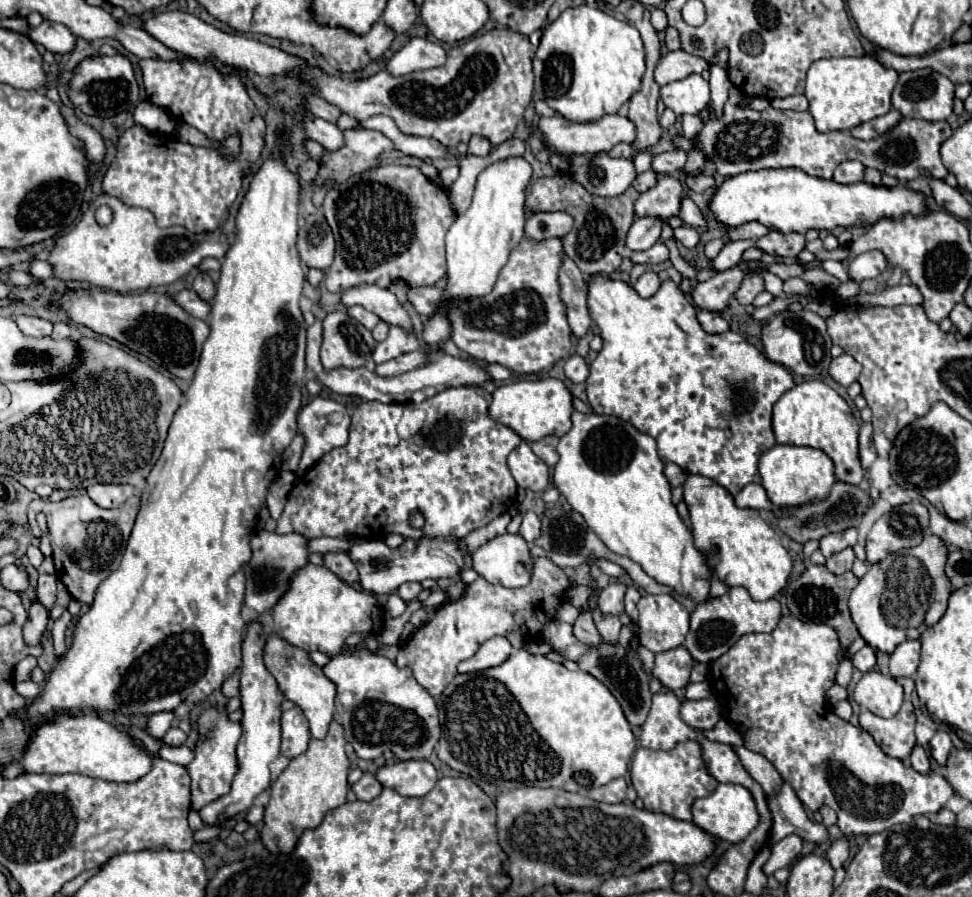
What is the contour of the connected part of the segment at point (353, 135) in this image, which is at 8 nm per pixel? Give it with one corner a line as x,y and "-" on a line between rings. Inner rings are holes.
349,129
345,131
345,147
341,147
335,153
325,151
315,183
323,185
331,179
343,183
351,175
375,167
377,157
383,151
391,151
391,149
393,143
379,131

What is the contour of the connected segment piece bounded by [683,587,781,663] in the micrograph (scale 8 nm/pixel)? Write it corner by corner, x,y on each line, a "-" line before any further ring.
731,587
727,595
707,599
695,605
691,613
691,629
687,633
687,639
683,641
683,647
687,647
687,651
695,661
709,663
725,655
729,647
735,645
737,639
747,633
771,633
777,627
779,617
781,617
779,601
775,599
755,601
751,599
745,587

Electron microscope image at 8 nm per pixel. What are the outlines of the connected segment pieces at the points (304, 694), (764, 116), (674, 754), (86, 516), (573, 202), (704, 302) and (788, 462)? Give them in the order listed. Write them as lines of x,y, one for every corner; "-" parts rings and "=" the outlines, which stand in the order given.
269,635
265,649
263,649
263,663
267,671
275,677
279,691
287,701
293,701
297,707
303,709
307,721
309,721
309,731
315,739
323,739
327,735
329,723
333,719
333,709
335,709
335,685
323,675
323,669
317,667
311,659
309,653
287,643
285,639
277,635
=
731,95
731,99
727,99
725,103
725,111
721,117
717,119
709,119
703,129
699,131
699,135
695,139
687,139
685,135
675,135
673,137
673,145
675,149
681,149
685,153
699,149
703,151
703,155
707,157
707,163
711,161
715,165
715,171
723,177
733,177
739,173
747,173
747,171
759,171
759,169
779,169
779,167
797,167
803,169
805,173
813,175
813,177
821,177
821,179
831,179
833,171
839,163
847,161
847,159
859,159
865,167
875,167
885,175
891,175
899,181
911,181
919,175
923,177
935,177
935,179
945,179
947,177
947,169
941,161
939,155
939,147
945,139
951,137
951,127
947,121
921,121
921,119
907,119
903,117
901,123
897,127
893,127
887,135
881,135
873,141
861,141
851,137
845,131
837,131
837,133
829,133
823,135
813,127
813,117
809,111
779,111
779,109
765,109
765,111
753,111
749,107
743,105
743,99
739,99
737,95
=
693,741
679,743
671,751
653,751
653,749
637,749
631,763
631,781
637,795
643,799
647,811
667,813
675,819
691,821
691,803
697,797
705,797
715,791
719,785
703,767
703,759
699,755
699,745
=
89,495
67,497
57,503
37,499
31,503
29,523
35,529
35,533
39,535
35,515
45,513
57,575
65,583
71,597
75,597
81,603
91,605
99,583
109,573
113,573
123,559
123,551
125,551
127,539
131,535
131,527
135,523
137,511
139,511
139,497
127,499
127,503
117,509
101,509
99,505
95,505
91,501
=
553,175
541,177
533,183
531,193
527,197
527,211
565,211
573,217
573,227
565,235
565,253
575,261
575,265
585,275
611,275
619,269
623,251
625,251
625,235
635,219
633,203
637,197
595,197
585,191
571,175
=
741,261
739,265
735,265
729,271
717,273
715,277
711,277
705,283
699,283
693,291
693,303
699,309
705,311
713,311
713,313
723,313
729,307
729,299
735,295
735,291
739,289
743,277
747,275
749,265
747,261
=
775,445
759,457
761,485
767,491
767,497
773,505
803,505
813,499
825,499
835,483
833,461
813,447
795,447
795,445

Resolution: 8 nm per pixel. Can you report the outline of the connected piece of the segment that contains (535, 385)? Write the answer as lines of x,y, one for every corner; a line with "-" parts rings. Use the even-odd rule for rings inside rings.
537,379
537,381
511,381
495,389
489,415
493,421
513,429
523,441
533,443
547,435
563,437
571,429
573,395
559,379

